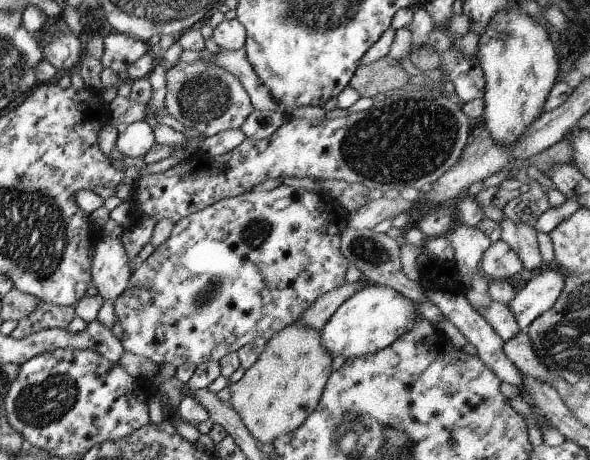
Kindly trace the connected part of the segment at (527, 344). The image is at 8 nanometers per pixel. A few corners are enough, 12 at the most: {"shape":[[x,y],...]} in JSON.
{"shape":[[525,331],[503,341],[507,360],[541,382],[555,377],[535,357]]}

